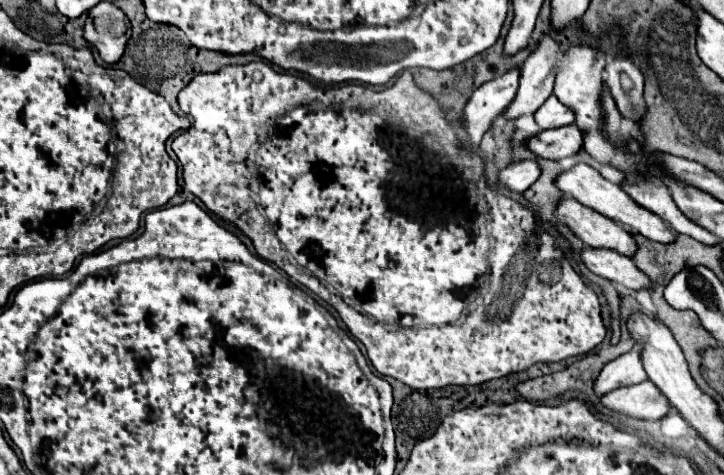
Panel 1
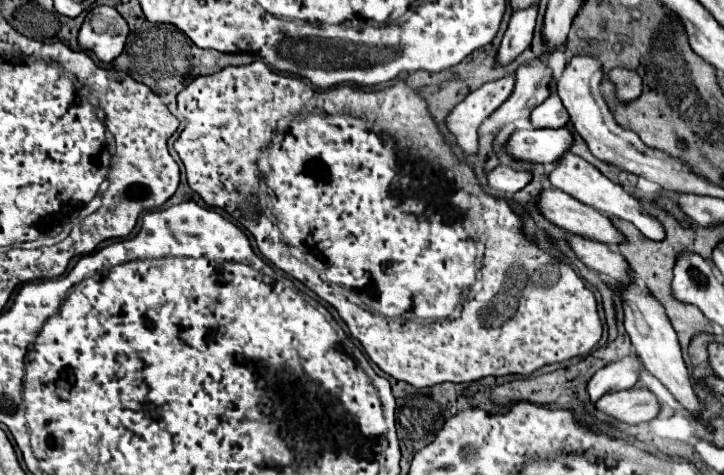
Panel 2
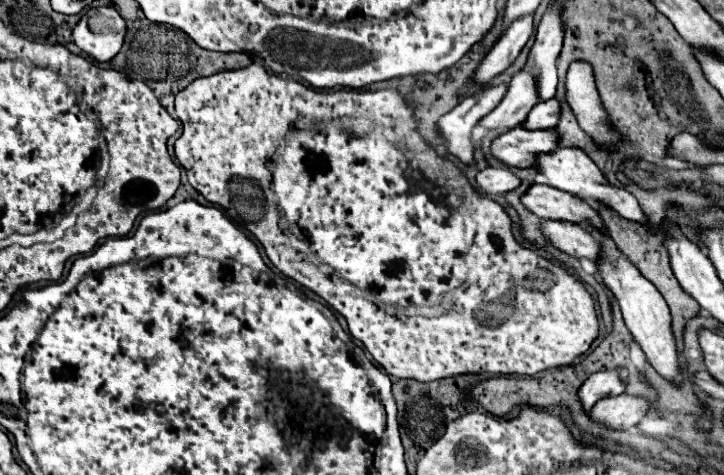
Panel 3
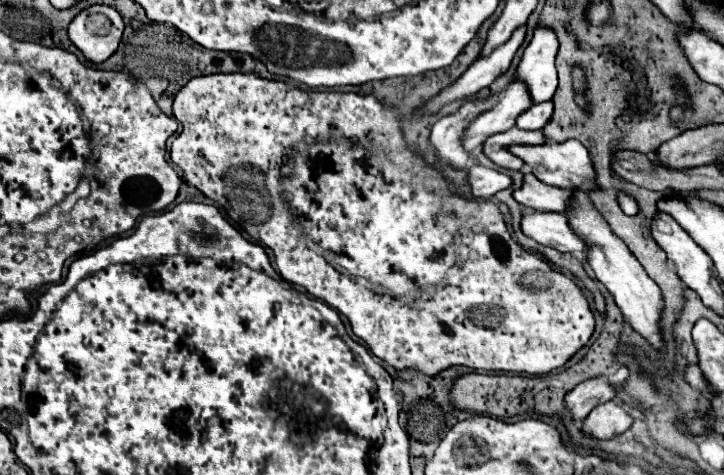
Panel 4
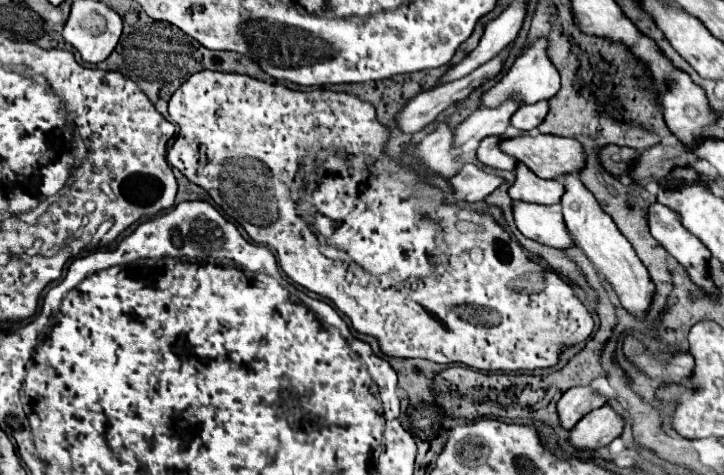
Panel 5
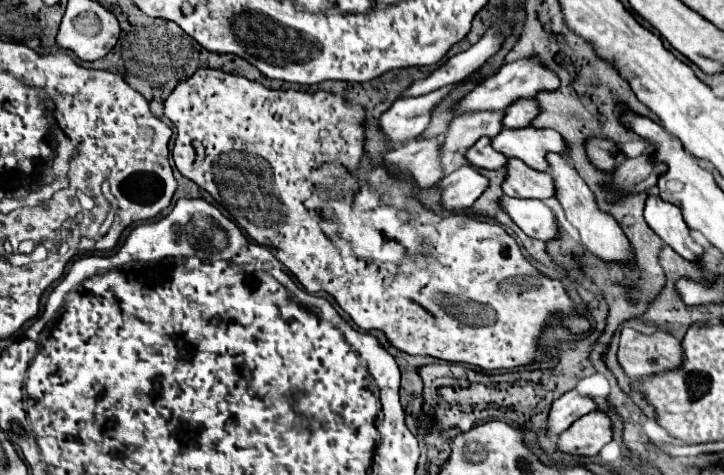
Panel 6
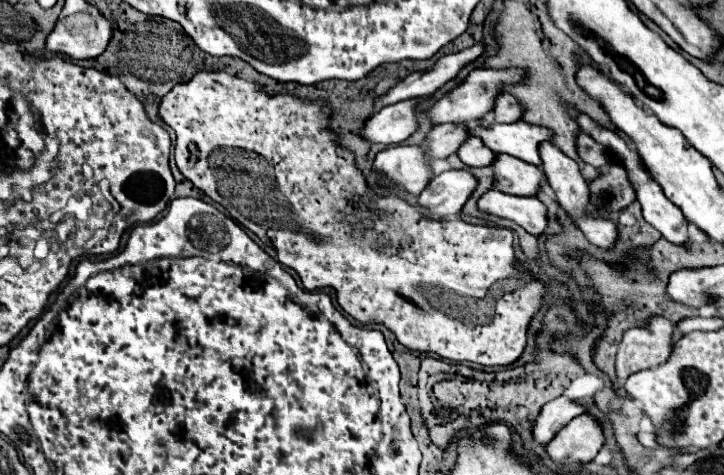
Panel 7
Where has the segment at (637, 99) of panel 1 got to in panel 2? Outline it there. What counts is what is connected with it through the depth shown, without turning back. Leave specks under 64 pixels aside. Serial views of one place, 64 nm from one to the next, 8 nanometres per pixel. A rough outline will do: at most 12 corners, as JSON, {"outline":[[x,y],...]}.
{"outline":[[614,68],[610,80],[622,102],[640,96],[640,76]]}

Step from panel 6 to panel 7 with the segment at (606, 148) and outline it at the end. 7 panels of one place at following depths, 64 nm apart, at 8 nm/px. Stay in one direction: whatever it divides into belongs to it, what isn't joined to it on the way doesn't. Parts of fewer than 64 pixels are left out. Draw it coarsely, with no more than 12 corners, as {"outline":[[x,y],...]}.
{"outline":[[576,134],[580,160],[602,168],[610,156],[588,134]]}

